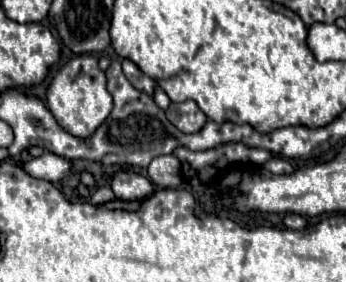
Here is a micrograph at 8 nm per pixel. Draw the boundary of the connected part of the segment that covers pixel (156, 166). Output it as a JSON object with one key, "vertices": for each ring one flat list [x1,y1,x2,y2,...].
{"vertices":[[160,155,148,165,148,175,156,187,180,187,184,183,180,163,174,155]]}

